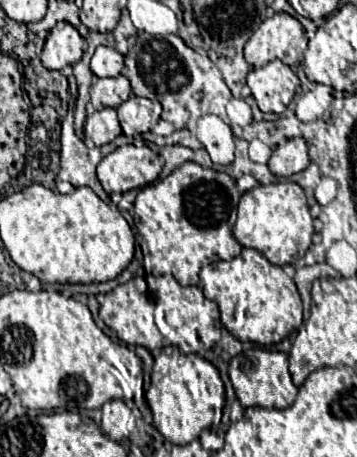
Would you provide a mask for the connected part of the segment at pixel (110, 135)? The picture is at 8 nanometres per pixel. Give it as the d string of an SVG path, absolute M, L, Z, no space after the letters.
M108 107L108 109L94 111L88 115L86 137L90 137L96 143L96 147L114 141L120 133L122 133L122 129L120 129L120 123L116 117L116 109Z

